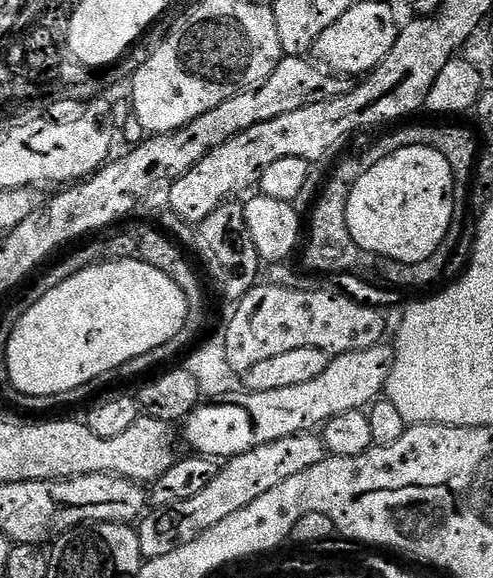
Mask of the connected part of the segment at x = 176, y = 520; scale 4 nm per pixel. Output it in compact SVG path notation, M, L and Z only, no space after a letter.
M316 432L301 433L298 437L279 439L275 443L267 443L255 447L238 457L228 458L229 465L218 472L211 483L191 499L174 501L158 513L150 512L139 525L139 543L145 559L154 561L163 555L171 555L171 551L179 551L187 543L199 539L203 531L211 531L215 523L223 523L227 515L235 515L235 511L243 511L247 503L255 503L259 495L267 495L271 487L279 487L283 479L291 479L291 475L299 475L299 471L307 471L315 467L315 463L324 461L327 456L325 442Z

